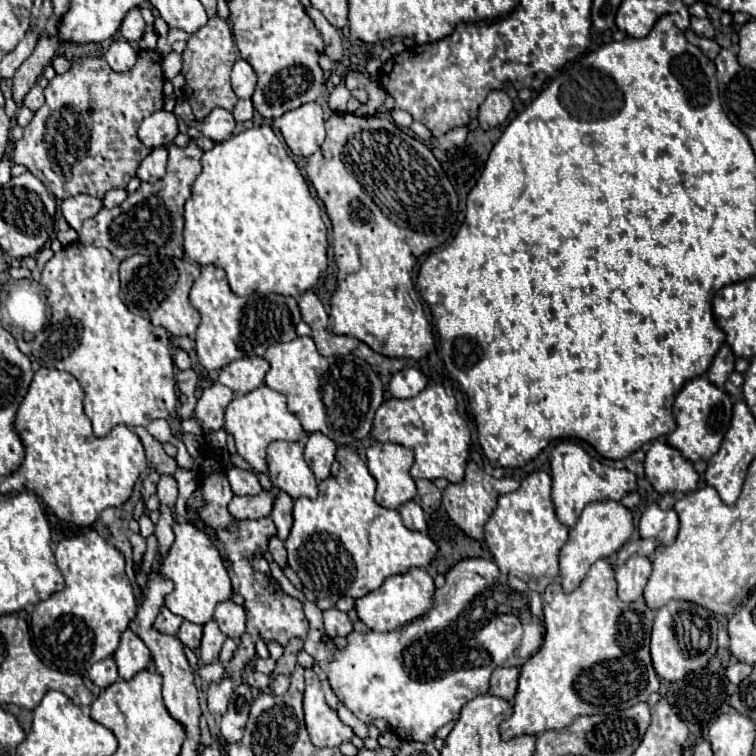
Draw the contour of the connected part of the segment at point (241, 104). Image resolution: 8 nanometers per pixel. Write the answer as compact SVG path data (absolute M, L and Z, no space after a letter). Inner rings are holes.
M239 100L233 108L233 116L237 122L245 122L253 118L253 102L251 100Z

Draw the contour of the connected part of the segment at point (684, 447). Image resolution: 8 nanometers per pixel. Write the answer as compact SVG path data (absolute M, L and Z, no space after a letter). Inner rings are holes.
M697 376L689 380L683 390L677 394L673 404L673 416L677 420L675 432L669 436L669 444L675 446L689 462L709 460L721 446L721 440L731 424L733 402L731 396L709 382L707 376Z

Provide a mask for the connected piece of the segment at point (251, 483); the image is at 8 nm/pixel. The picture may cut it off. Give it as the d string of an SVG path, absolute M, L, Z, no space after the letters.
M233 466L227 472L227 480L229 480L229 484L237 496L247 496L247 494L251 496L251 494L259 494L259 490L263 490L257 474L253 474L249 470L241 470L237 466Z

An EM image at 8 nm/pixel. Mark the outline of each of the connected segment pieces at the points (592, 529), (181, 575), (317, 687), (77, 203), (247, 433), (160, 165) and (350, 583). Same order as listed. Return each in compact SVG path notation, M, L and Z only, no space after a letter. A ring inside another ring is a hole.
M603 500L603 502L593 502L583 508L581 518L577 524L569 530L569 540L565 542L561 554L559 554L559 578L563 582L563 588L567 592L575 590L587 576L589 568L595 564L595 560L603 556L613 556L635 532L635 522L633 522L633 512L623 506L621 502L613 500Z
M175 524L173 532L175 532L175 542L161 564L163 574L175 582L173 592L165 598L165 606L173 614L183 616L193 624L205 626L213 618L215 606L219 602L229 600L233 594L227 568L223 564L221 552L205 532L199 532L193 524Z
M311 668L305 670L303 710L305 710L305 726L315 746L333 748L333 746L341 746L343 742L351 742L351 738L355 736L355 732L339 720L337 712L323 698L319 676Z
M73 196L73 198L67 198L63 200L61 204L61 212L65 208L65 220L69 222L71 228L79 230L81 224L87 220L87 218L93 218L101 208L103 208L103 200L99 198L93 198L93 196Z
M261 386L249 394L237 394L225 410L225 428L235 438L239 456L255 470L267 474L267 446L273 440L301 440L305 436L299 420L287 410L285 396L269 386Z
M153 148L141 162L137 170L137 178L143 182L155 182L165 174L167 166L167 150L165 148Z
M337 448L339 474L329 476L319 482L319 496L315 500L297 498L293 506L293 528L285 540L289 566L301 578L303 586L311 590L317 598L329 598L337 602L341 596L361 598L373 590L379 590L381 584L395 574L405 574L409 568L427 568L437 554L437 544L423 532L409 530L399 512L383 508L375 502L375 478L369 474L367 464L351 448Z

